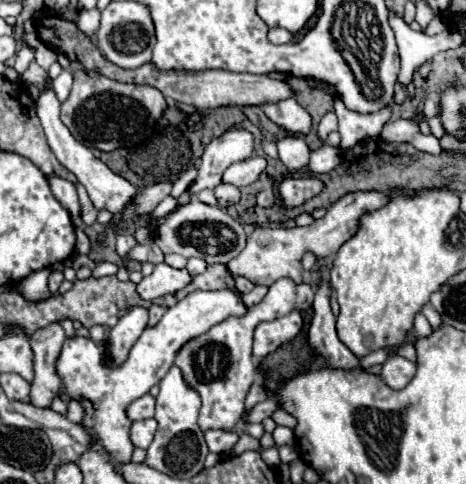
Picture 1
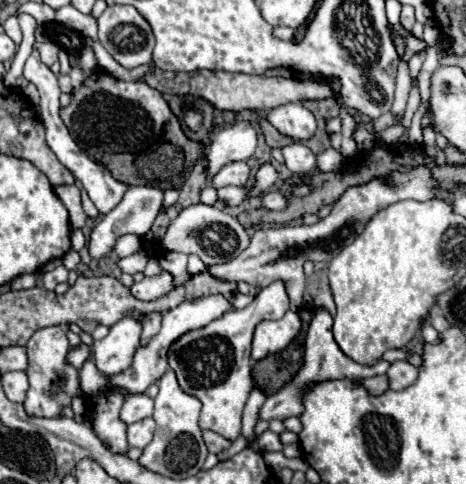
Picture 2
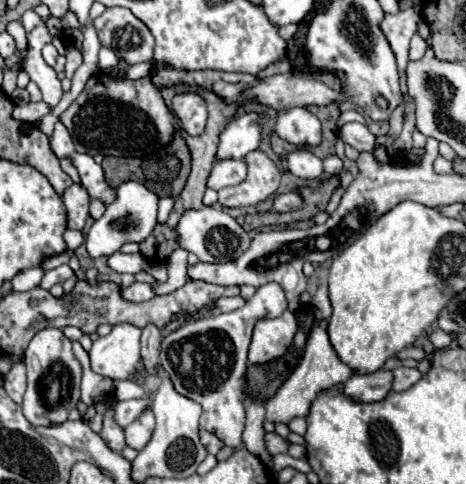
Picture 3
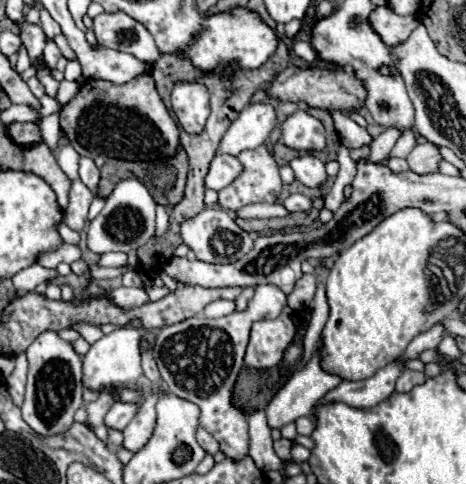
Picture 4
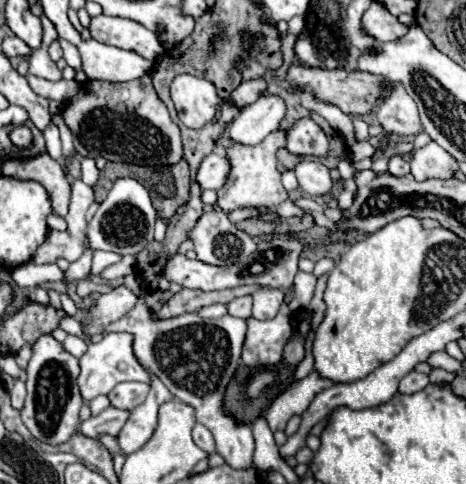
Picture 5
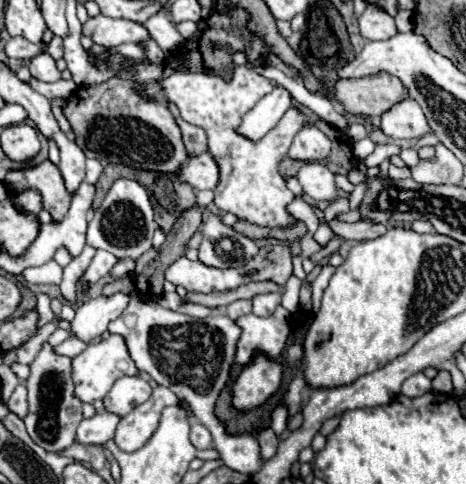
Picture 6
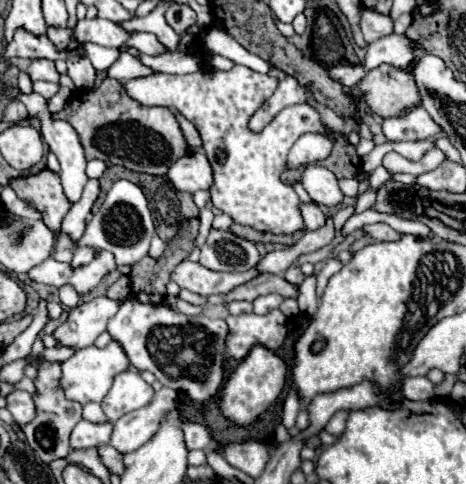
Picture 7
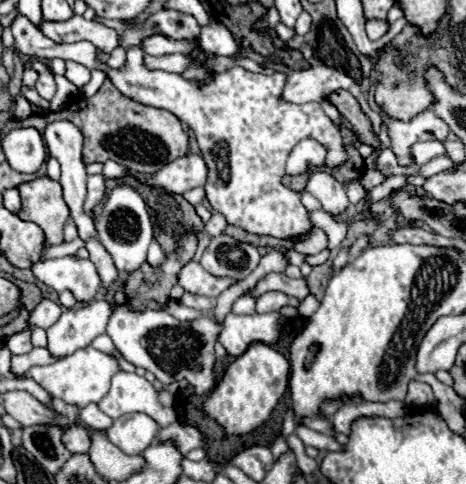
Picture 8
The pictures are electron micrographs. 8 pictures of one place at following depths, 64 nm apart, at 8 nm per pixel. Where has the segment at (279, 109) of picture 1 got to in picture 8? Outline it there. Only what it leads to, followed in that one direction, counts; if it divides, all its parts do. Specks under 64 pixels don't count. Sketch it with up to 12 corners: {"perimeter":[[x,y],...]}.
{"perimeter":[[300,140],[292,148],[286,174],[322,166],[328,148],[318,140]]}

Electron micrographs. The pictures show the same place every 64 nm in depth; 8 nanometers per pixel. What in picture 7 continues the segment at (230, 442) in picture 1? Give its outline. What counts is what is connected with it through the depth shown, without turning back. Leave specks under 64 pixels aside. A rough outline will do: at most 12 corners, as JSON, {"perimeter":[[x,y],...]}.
{"perimeter":[[184,422],[190,450],[206,450],[212,444],[208,426]]}

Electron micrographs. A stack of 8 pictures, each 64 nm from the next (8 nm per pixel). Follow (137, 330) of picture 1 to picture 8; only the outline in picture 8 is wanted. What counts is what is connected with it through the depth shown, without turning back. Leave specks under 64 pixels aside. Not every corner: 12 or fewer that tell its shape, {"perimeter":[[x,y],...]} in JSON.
{"perimeter":[[92,346],[28,370],[48,394],[84,408],[120,370]]}

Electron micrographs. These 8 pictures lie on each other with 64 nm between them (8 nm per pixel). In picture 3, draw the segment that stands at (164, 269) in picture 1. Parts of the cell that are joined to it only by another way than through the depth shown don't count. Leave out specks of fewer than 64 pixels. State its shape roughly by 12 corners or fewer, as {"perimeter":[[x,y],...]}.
{"perimeter":[[134,282],[122,288],[122,296],[130,302],[152,300],[152,284]]}

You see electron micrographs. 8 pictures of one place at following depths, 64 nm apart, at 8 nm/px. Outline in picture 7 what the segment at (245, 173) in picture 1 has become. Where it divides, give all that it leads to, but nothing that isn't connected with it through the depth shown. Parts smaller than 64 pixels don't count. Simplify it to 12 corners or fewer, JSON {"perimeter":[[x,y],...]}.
{"perimeter":[[202,150],[180,158],[166,174],[176,190],[210,190],[212,166]]}

